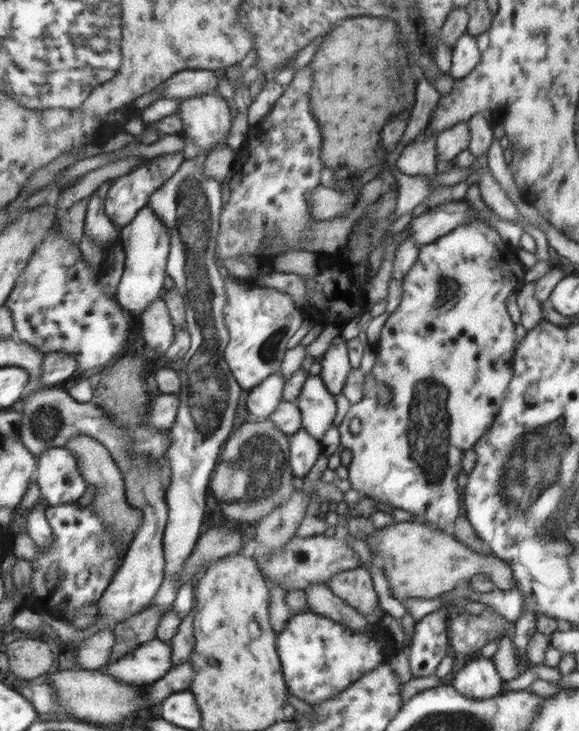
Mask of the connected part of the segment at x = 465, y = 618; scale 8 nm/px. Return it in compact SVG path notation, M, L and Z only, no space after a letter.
M461 612L447 622L446 628L451 652L459 662L466 661L475 650L507 633L512 633L512 624L491 612L477 616Z

